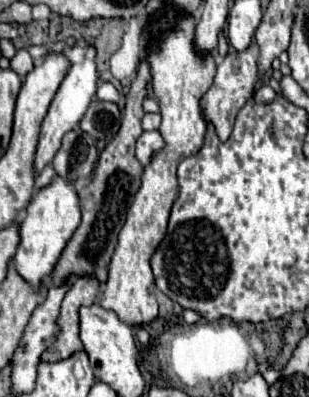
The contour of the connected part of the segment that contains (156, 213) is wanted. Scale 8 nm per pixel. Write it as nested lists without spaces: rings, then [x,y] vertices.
[[[183,16],[179,20],[179,26],[163,34],[155,46],[157,48],[151,50],[147,60],[151,64],[151,74],[153,74],[151,86],[155,96],[159,98],[159,108],[163,118],[159,132],[165,140],[165,148],[153,156],[149,166],[145,166],[141,188],[135,194],[135,200],[127,212],[127,222],[119,232],[119,244],[111,258],[103,298],[99,300],[101,308],[115,312],[121,322],[135,328],[153,322],[159,314],[159,304],[155,298],[155,278],[151,272],[151,256],[165,238],[169,212],[179,194],[177,166],[183,158],[197,154],[203,146],[207,124],[203,122],[199,102],[203,94],[211,88],[217,68],[213,56],[201,56],[193,48],[191,16]]]

